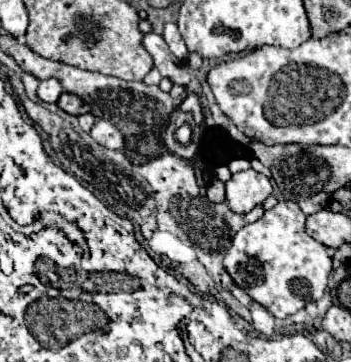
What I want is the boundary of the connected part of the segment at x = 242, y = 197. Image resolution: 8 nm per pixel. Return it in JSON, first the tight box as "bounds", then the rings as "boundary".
{"bounds":[225,169,273,215],"boundary":[[[253,169],[231,175],[231,179],[225,183],[225,189],[227,189],[227,205],[231,207],[231,211],[239,215],[245,215],[255,205],[261,205],[273,191],[269,179]]]}

